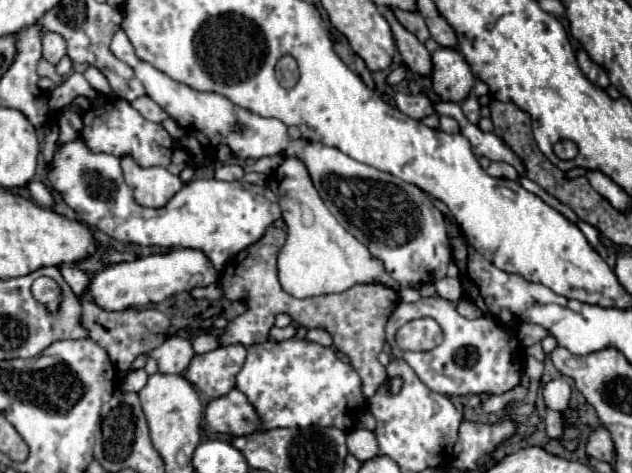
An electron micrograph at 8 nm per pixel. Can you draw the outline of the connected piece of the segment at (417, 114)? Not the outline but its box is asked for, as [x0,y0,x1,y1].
[395,94,435,120]

